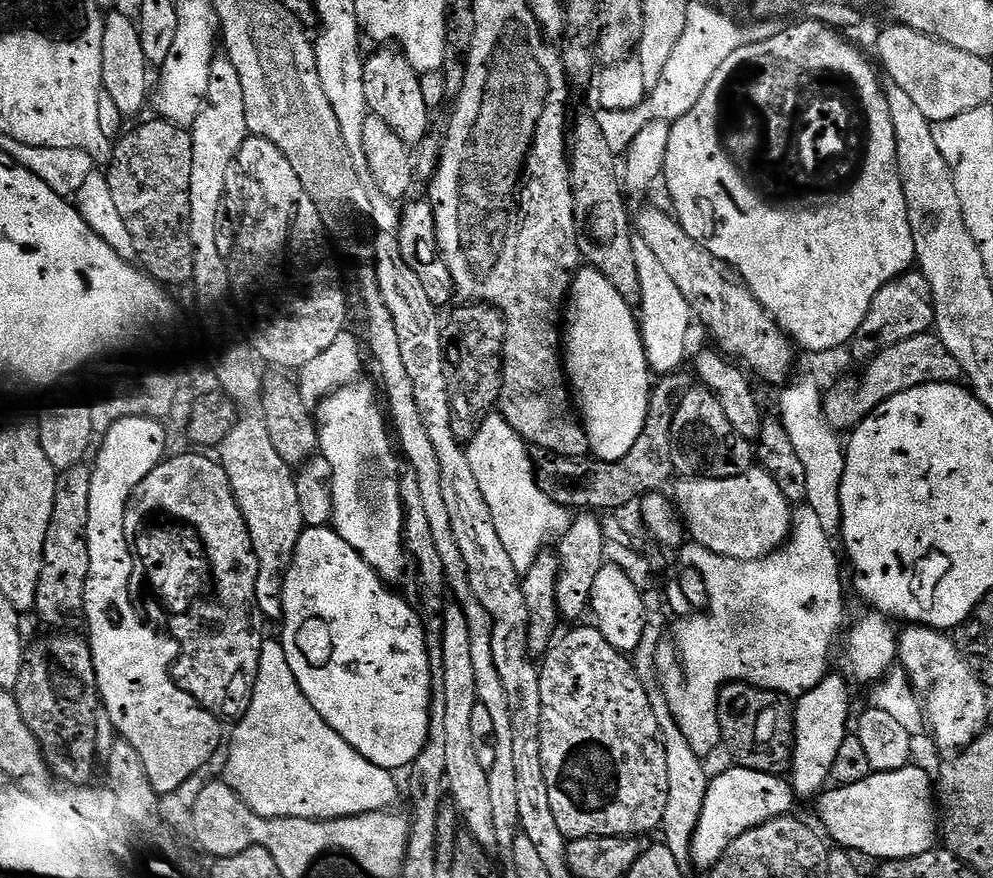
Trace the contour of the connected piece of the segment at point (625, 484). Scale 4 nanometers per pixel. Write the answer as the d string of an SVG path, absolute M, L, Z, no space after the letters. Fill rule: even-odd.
M677 370L661 375L652 389L648 417L643 434L634 442L630 454L618 462L606 462L588 456L563 456L545 448L533 447L532 466L536 470L536 484L558 504L572 510L618 510L637 501L650 492L659 492L674 476L672 466L672 413L676 405L694 387L691 371Z

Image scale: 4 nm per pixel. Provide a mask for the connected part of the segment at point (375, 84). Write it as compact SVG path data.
M399 50L392 52L376 52L370 55L364 62L364 85L366 86L366 102L368 111L373 116L382 118L402 142L409 146L419 146L424 137L429 135L428 116L430 109L422 98L422 86L420 85L420 73L410 66L410 62Z

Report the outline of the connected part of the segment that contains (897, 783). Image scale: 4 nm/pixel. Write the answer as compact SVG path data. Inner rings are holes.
M915 764L889 772L873 772L862 782L829 787L819 793L816 802L816 812L824 823L823 831L829 837L832 835L839 847L856 854L861 852L864 856L873 856L876 862L916 857L935 847L938 840L938 810L934 782L924 769Z

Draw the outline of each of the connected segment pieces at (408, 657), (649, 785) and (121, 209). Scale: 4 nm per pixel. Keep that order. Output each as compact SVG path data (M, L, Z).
M325 526L323 528L305 527L304 532L298 538L294 558L290 562L290 570L286 574L284 583L284 636L282 643L286 650L286 662L290 662L290 670L294 670L294 678L298 678L298 686L302 686L302 692L316 710L322 714L322 718L346 742L360 754L365 756L370 762L389 770L397 770L403 766L411 765L414 758L426 746L428 741L428 711L432 701L432 668L428 664L428 637L424 631L424 622L420 615L408 604L399 591L391 592L383 576L375 572L368 563L361 558L358 550L350 546L336 533L335 527Z
M589 626L589 628L576 628L573 632L568 632L559 637L553 643L552 647L544 653L542 659L539 661L538 667L540 669L540 685L542 686L542 762L546 770L546 786L550 790L550 804L554 810L554 818L558 822L558 830L564 832L565 837L575 838L578 836L595 836L597 834L617 834L620 836L629 836L631 834L640 834L636 832L646 832L650 828L659 829L664 822L664 811L666 810L666 798L668 797L668 775L666 774L666 750L664 749L664 741L660 734L660 720L654 714L652 709L652 696L650 692L644 689L644 684L641 673L634 667L633 661L629 659L625 653L619 652L614 646L610 646L610 642L601 634L599 628Z
M161 118L153 119L138 125L133 132L125 131L115 141L106 175L118 214L122 214L122 222L126 222L130 238L134 238L136 260L142 265L143 271L162 286L180 288L183 284L191 285L194 274L194 246L190 230L190 170L194 166L194 146L191 131L187 127Z

